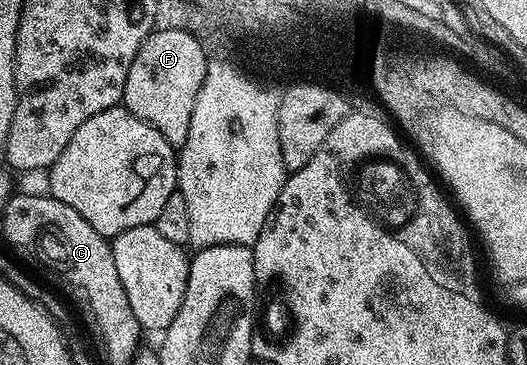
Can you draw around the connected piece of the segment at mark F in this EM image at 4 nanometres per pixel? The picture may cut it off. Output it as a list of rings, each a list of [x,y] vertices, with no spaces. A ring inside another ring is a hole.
[[[181,26],[160,28],[151,31],[146,41],[140,46],[140,50],[136,50],[132,58],[132,66],[128,66],[128,78],[124,82],[122,104],[129,112],[136,114],[136,118],[140,118],[148,126],[158,130],[168,143],[178,150],[188,138],[188,126],[192,126],[192,114],[196,110],[197,98],[206,82],[208,59],[200,41],[193,33]]]

